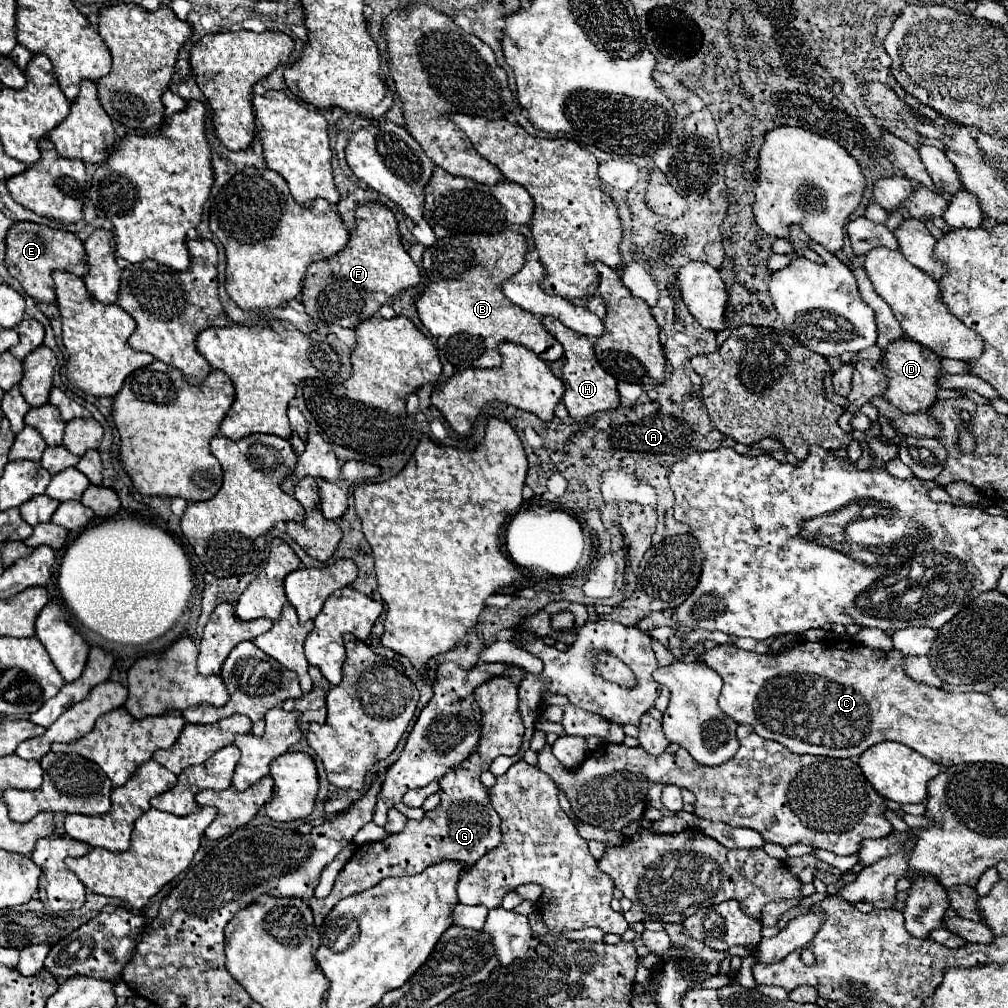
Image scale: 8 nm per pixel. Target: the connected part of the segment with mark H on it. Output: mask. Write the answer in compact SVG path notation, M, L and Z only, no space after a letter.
M541 317L543 327L563 345L563 357L557 359L555 363L549 363L549 369L563 381L565 385L565 393L563 393L563 403L569 411L569 415L575 421L581 421L585 417L589 417L591 413L597 411L609 411L609 409L617 409L619 405L619 393L617 393L617 381L615 377L611 377L609 373L605 373L601 369L601 365L595 359L595 351L593 351L593 343L563 327L563 323L557 323L557 319L549 319L549 317Z

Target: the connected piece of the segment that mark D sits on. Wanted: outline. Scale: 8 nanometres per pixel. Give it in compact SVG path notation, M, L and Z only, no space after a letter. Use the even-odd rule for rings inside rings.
M903 337L903 339L889 343L887 349L883 349L881 365L883 365L885 377L887 377L887 389L883 391L885 401L895 405L903 413L927 411L933 405L935 395L939 393L939 387L935 381L937 381L937 375L943 373L941 365L939 365L939 357L933 351Z

